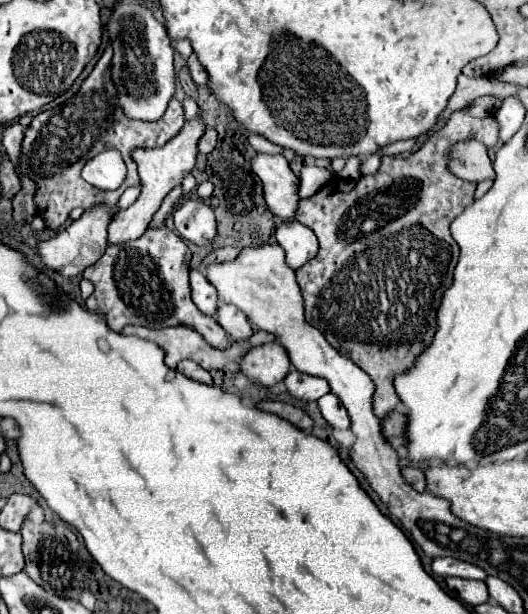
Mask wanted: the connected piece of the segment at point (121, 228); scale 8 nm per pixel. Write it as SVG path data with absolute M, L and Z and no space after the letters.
M198 112L192 120L186 118L186 122L184 122L182 130L176 134L176 138L168 140L168 144L164 144L162 148L136 150L134 160L138 164L138 174L140 174L140 180L142 180L142 192L140 192L134 206L130 206L128 210L118 210L112 216L112 220L108 224L108 244L122 244L122 242L138 240L146 232L152 216L160 208L166 194L176 184L182 184L186 172L192 172L192 168L196 164L196 156L198 156L198 140L200 140L202 134L204 134L204 122L202 122L200 112Z

